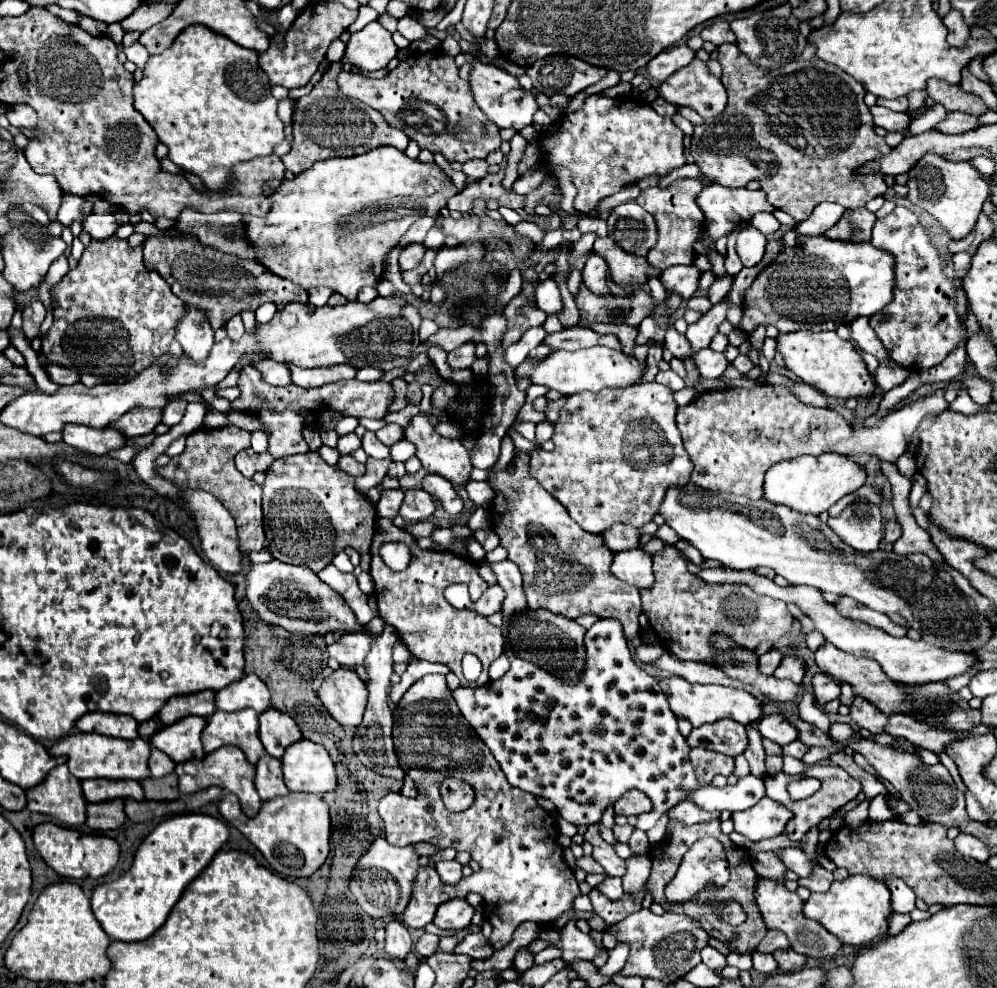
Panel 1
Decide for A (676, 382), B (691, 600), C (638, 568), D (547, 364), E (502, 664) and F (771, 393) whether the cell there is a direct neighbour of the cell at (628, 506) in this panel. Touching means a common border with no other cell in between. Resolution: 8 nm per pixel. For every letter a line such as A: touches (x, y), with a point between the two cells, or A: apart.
A: touches (665, 385)
B: apart
C: apart
D: touches (604, 389)
E: apart
F: touches (683, 444)

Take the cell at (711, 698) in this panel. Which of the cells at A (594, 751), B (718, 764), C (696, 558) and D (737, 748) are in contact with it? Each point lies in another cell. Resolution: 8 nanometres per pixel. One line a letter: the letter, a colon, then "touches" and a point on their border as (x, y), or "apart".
A: touches (666, 699)
B: apart
C: apart
D: touches (720, 719)

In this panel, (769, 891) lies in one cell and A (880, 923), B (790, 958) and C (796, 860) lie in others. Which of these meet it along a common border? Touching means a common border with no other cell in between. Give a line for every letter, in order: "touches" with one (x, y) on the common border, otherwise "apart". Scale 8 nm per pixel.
A: touches (820, 924)
B: touches (798, 952)
C: apart

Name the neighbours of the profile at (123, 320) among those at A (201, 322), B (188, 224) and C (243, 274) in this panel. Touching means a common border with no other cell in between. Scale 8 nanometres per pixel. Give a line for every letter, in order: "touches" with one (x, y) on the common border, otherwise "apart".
A: touches (174, 329)
B: apart
C: touches (173, 292)

